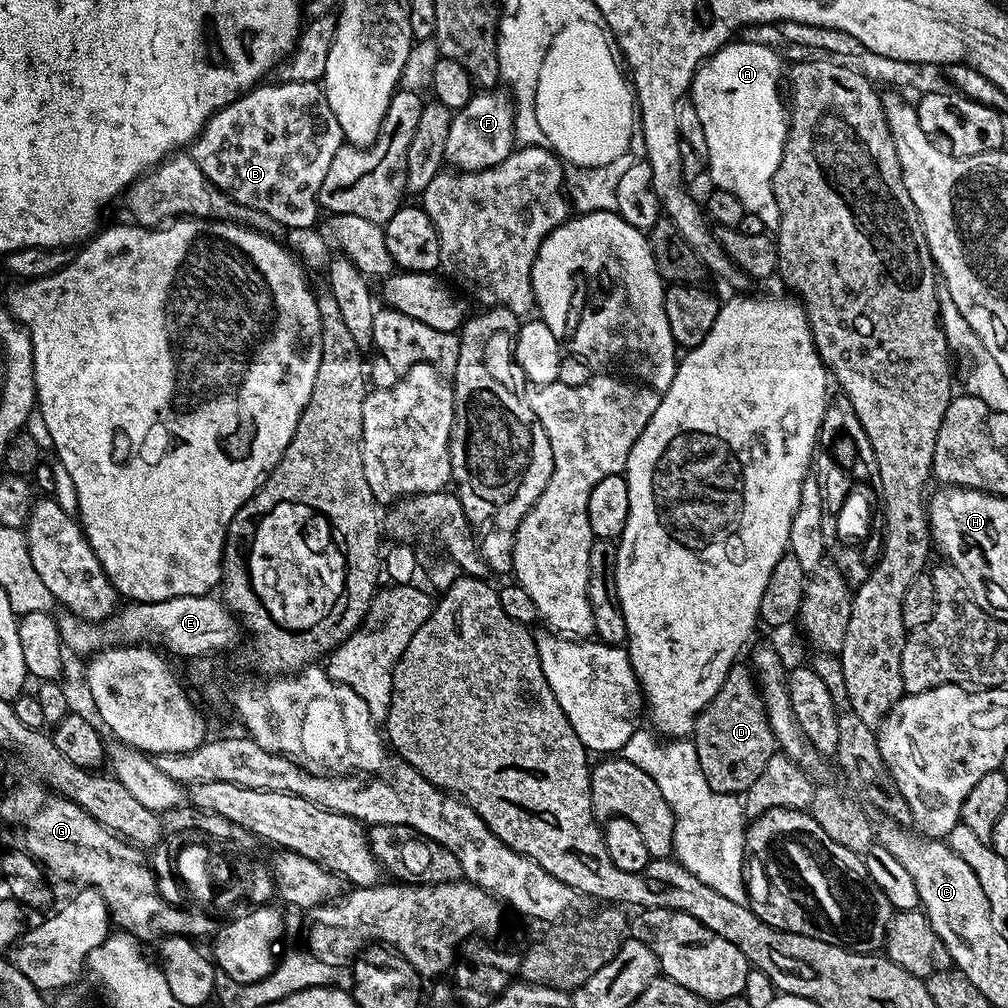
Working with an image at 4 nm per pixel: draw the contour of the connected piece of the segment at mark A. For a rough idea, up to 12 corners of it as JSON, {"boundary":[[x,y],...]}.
{"boundary":[[729,42],[690,101],[715,187],[780,226],[782,60]]}

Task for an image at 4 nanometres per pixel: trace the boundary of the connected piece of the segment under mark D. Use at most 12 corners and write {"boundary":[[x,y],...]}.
{"boundary":[[747,663],[696,717],[715,792],[744,794],[778,752]]}

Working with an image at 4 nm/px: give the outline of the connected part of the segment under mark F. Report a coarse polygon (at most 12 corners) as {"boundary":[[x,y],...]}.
{"boundary":[[480,90],[455,109],[444,159],[481,172],[515,144],[511,95]]}

